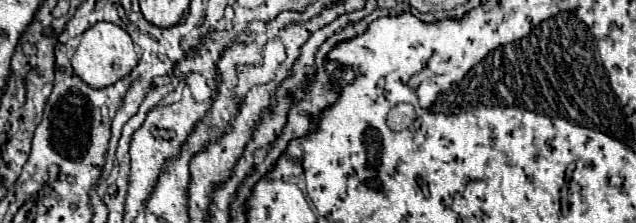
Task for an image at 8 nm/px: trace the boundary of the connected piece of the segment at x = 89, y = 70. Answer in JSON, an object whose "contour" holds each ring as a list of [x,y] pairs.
{"contour":[[[95,22],[93,26],[89,26],[81,34],[79,46],[71,58],[75,74],[93,88],[105,88],[107,84],[113,84],[115,80],[129,74],[135,64],[137,64],[137,54],[131,36],[121,26],[111,22]]]}

